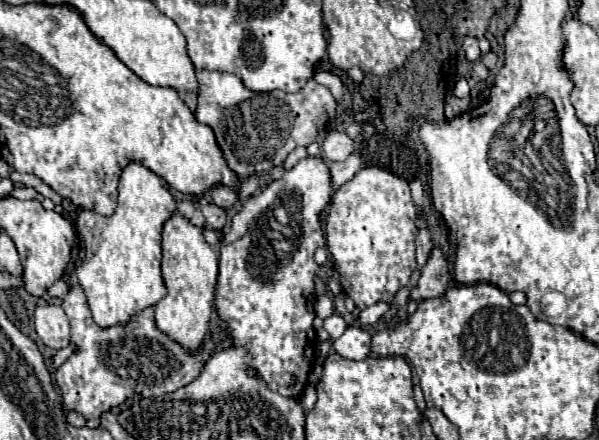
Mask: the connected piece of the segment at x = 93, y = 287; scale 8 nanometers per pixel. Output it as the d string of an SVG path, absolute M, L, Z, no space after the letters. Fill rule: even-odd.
M128 164L118 184L118 208L112 216L82 210L76 228L84 238L86 256L76 270L92 318L100 328L128 324L144 308L158 304L166 296L166 284L160 270L162 250L160 234L164 222L176 212L176 200L162 178L140 164Z

